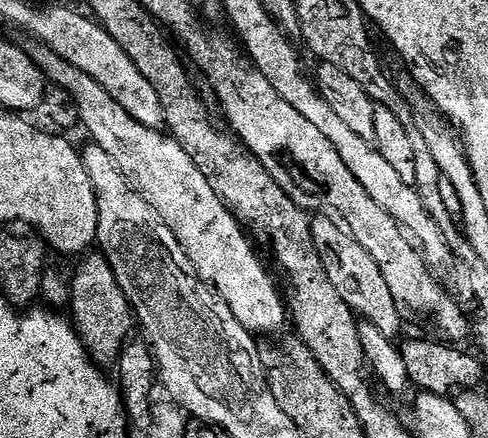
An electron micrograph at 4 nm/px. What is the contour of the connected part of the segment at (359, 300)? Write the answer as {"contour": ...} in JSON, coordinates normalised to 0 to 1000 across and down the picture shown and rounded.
{"contour":[[[654,491],[637,509],[635,523],[648,553],[648,580],[656,580],[656,598],[664,598],[664,616],[672,616],[672,644],[689,653],[689,671],[705,680],[727,724],[770,744],[779,763],[797,772],[811,769],[824,749],[826,715],[803,680],[803,662],[795,662],[795,644],[787,644],[787,626],[762,580],[754,580],[754,571],[746,571],[746,562],[738,562],[738,553],[730,553],[730,543],[721,543],[691,500],[674,491]]]}

